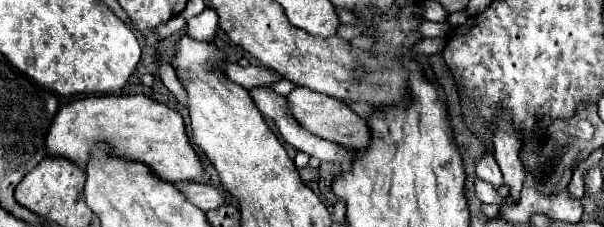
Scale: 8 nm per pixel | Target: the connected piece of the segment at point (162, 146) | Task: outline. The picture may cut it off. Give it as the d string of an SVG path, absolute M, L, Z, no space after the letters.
M102 95L76 99L58 111L58 117L46 137L50 155L66 157L80 165L88 161L90 147L96 141L110 143L114 155L140 161L170 183L198 181L204 175L202 161L188 141L182 115L146 95Z

